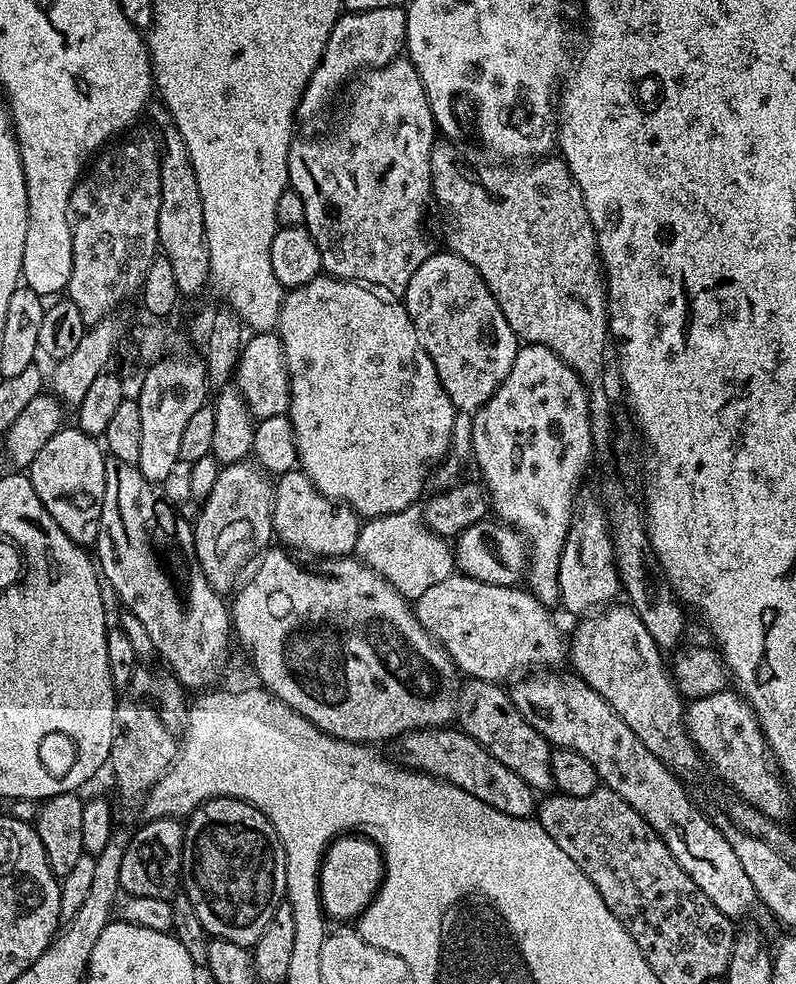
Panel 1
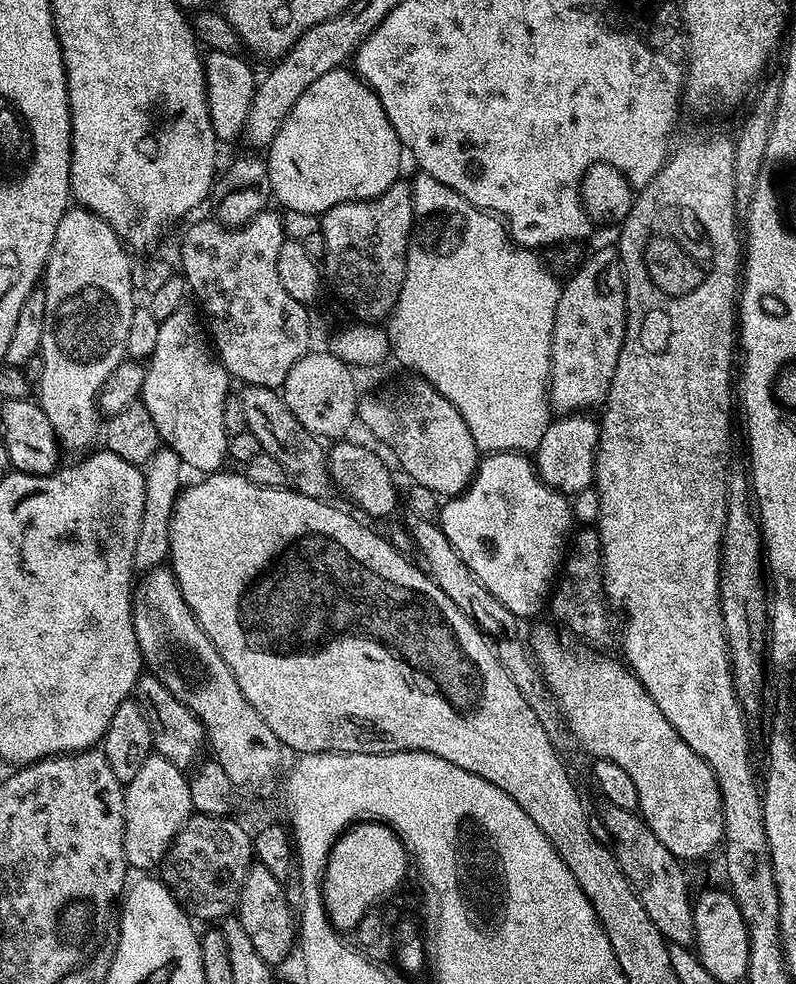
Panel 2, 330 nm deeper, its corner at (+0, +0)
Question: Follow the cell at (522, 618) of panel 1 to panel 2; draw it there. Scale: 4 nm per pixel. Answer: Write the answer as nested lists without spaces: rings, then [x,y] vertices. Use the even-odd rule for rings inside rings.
[[[549,624],[538,625],[532,636],[530,632],[530,651],[540,667],[546,691],[554,701],[570,736],[592,758],[614,762],[622,766],[626,774],[630,774],[638,789],[639,815],[648,823],[648,829],[658,838],[658,842],[662,842],[662,846],[666,846],[666,850],[670,850],[670,854],[674,854],[677,860],[700,860],[703,856],[710,855],[715,848],[717,851],[724,838],[722,794],[710,766],[706,766],[706,762],[702,762],[702,758],[698,758],[698,754],[694,754],[694,750],[690,750],[686,742],[682,742],[678,730],[674,730],[674,726],[666,722],[666,714],[662,714],[662,710],[654,706],[654,698],[650,698],[642,682],[638,682],[636,675],[619,659],[611,660],[592,646],[575,648],[574,645],[567,644],[555,632],[557,629]]]

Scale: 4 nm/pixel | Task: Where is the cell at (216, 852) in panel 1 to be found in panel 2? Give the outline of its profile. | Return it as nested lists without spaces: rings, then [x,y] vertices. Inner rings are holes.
[[[253,863],[252,869],[246,874],[240,891],[238,915],[242,922],[242,930],[246,930],[250,942],[254,942],[254,950],[262,954],[268,964],[279,966],[288,955],[293,955],[294,941],[298,936],[298,928],[294,923],[290,909],[286,906],[286,894],[281,881],[266,870],[266,866]]]

